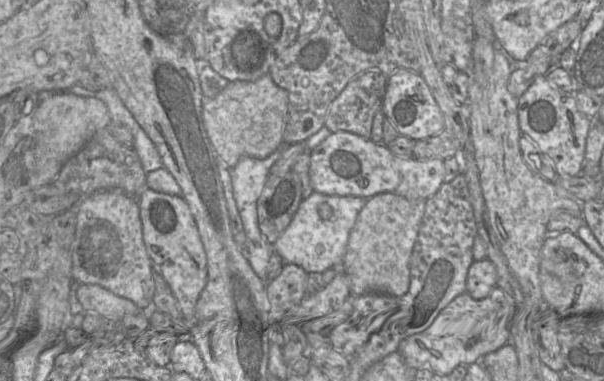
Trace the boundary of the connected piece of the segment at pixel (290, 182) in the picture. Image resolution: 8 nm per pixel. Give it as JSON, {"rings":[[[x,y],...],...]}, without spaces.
{"rings":[[[294,171],[267,177],[257,201],[257,217],[269,243],[273,244],[287,228],[302,200],[301,181]]]}

